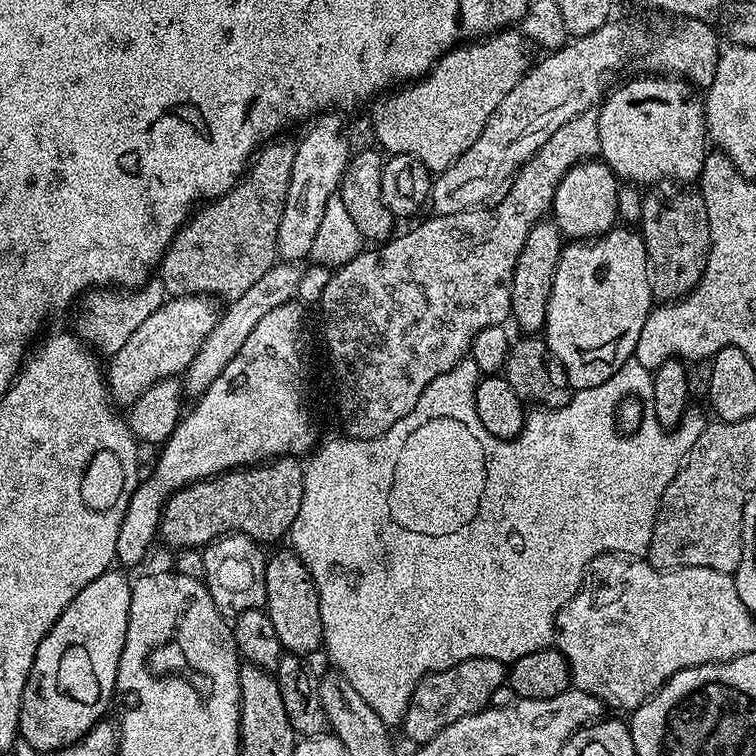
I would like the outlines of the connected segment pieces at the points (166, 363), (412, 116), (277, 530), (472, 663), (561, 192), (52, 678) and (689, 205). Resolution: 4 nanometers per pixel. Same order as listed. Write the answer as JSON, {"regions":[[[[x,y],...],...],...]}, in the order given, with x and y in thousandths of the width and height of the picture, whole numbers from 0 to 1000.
{"regions":[[[[230,392],[218,398],[218,402],[213,401],[202,410],[198,421],[193,421],[193,426],[188,426],[188,431],[183,431],[183,437],[177,437],[177,442],[172,442],[172,447],[167,447],[161,460],[148,467],[142,478],[143,521],[155,536],[172,537],[192,516],[204,511],[204,505],[225,503],[242,495],[251,484],[251,479],[257,474],[257,468],[262,466],[262,458],[267,455],[272,442],[278,442],[278,437],[283,437],[288,422],[288,406],[286,407],[287,398],[282,393]]],[[[663,40],[623,56],[604,57],[563,99],[515,120],[503,130],[509,132],[499,131],[491,139],[492,169],[497,173],[499,185],[496,189],[509,202],[542,204],[553,209],[573,230],[587,228],[611,202],[622,198],[622,193],[627,193],[632,177],[638,177],[643,161],[651,155],[664,130],[669,130],[669,124],[675,124],[675,119],[680,119],[680,114],[685,114],[685,108],[698,95],[698,67],[698,54],[683,40]]],[[[390,602],[362,603],[327,619],[310,619],[306,624],[294,624],[279,635],[263,635],[261,640],[247,640],[229,651],[217,665],[217,679],[212,681],[210,713],[218,714],[228,728],[241,725],[269,726],[279,714],[299,709],[304,704],[317,704],[332,714],[370,714],[386,702],[389,685],[394,685],[394,669],[399,669],[399,648],[402,647],[401,612],[396,614]]],[[[622,870],[606,876],[583,889],[567,889],[553,902],[534,946],[532,967],[546,979],[546,985],[562,984],[579,966],[606,955],[606,950],[623,942],[636,942],[651,930],[653,913],[669,902],[668,874],[653,870]]],[[[784,209],[762,217],[738,241],[738,251],[730,263],[729,290],[735,292],[742,308],[758,319],[774,315],[792,315],[806,307],[816,295],[817,287],[817,235],[798,210]]],[[[144,754],[138,757],[130,765],[124,765],[124,770],[119,770],[106,782],[103,791],[98,791],[98,796],[93,796],[93,802],[87,802],[87,807],[77,817],[77,823],[71,823],[71,828],[63,835],[61,844],[56,844],[56,849],[50,854],[50,865],[45,865],[45,881],[34,897],[34,907],[29,918],[26,974],[40,988],[49,989],[53,995],[69,995],[69,997],[74,997],[78,996],[82,989],[94,989],[95,984],[108,978],[126,958],[131,958],[139,951],[138,940],[142,939],[143,930],[148,926],[148,915],[152,917],[155,914],[153,893],[156,892],[156,876],[161,870],[161,854],[167,849],[167,823],[172,812],[175,767],[153,755],[155,754]]],[[[874,238],[852,254],[849,288],[844,306],[852,315],[857,337],[857,358],[862,366],[862,389],[869,398],[903,397],[917,386],[934,357],[939,320],[939,294],[934,288],[934,267],[925,253],[886,238]]]]}

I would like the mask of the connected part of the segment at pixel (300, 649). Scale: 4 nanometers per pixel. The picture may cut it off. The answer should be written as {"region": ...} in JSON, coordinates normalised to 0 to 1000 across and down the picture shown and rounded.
{"region":[[[385,728],[365,730],[353,737],[352,749],[352,791],[354,798],[352,808],[357,823],[362,823],[362,833],[368,839],[368,849],[373,849],[377,864],[389,868],[411,869],[411,862],[423,862],[429,851],[429,835],[426,833],[426,807],[421,807],[421,780],[413,769],[413,761],[407,750],[397,742],[397,737]]]}

